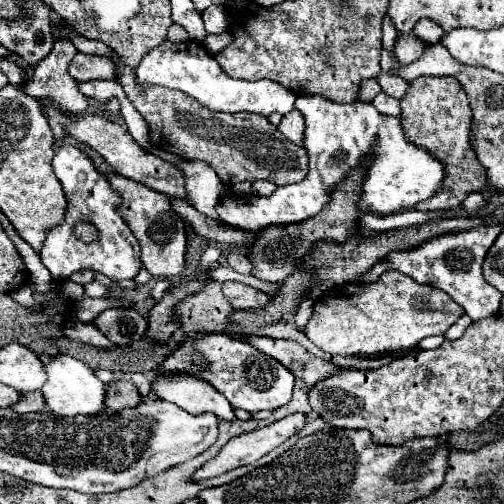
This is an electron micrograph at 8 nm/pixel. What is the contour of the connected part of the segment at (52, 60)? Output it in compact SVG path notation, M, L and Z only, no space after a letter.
M58 38L58 40L54 42L54 48L52 48L50 56L44 58L42 62L38 62L38 66L34 68L32 78L30 78L24 86L20 86L20 90L26 92L26 94L30 94L30 96L34 96L34 98L42 98L42 96L50 98L50 100L56 104L56 108L60 108L62 112L82 114L82 112L86 110L86 106L88 106L88 98L80 92L78 82L76 82L76 80L70 76L70 72L68 72L70 60L72 60L76 54L78 54L78 50L76 50L76 46L74 46L68 38Z

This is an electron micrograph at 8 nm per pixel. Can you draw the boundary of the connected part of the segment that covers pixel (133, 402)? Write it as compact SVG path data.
M116 380L112 384L108 384L106 388L106 406L114 412L124 410L124 408L134 408L138 404L142 404L142 396L136 390L136 386L132 382L124 382L124 380Z

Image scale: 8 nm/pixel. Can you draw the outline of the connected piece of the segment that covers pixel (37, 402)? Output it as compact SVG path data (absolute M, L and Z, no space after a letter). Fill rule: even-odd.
M30 392L30 394L22 394L20 402L14 404L12 408L18 414L28 414L28 412L40 412L40 410L44 410L44 406L46 406L46 402L44 402L42 392Z

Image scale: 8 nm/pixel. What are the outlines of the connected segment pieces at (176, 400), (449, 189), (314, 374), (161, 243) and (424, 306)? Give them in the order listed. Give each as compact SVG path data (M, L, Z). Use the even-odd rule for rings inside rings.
M194 376L156 378L154 390L162 400L172 402L194 416L212 412L220 420L226 420L226 422L236 420L234 408L230 406L230 402L200 378L194 378Z
M420 76L412 80L406 98L400 100L400 106L406 136L412 142L418 142L418 146L426 146L436 158L442 158L446 162L446 170L450 170L450 182L446 182L446 186L442 186L442 190L430 198L426 206L422 206L422 212L458 208L470 192L478 192L486 186L486 170L478 162L468 138L472 112L456 76Z
M244 336L248 344L264 352L266 356L272 356L282 366L286 366L296 378L304 380L308 386L314 386L322 378L334 374L338 366L332 362L326 362L314 354L310 354L304 346L292 340L274 340L266 336Z
M108 172L106 180L112 186L112 190L122 198L122 202L118 206L118 212L124 218L124 222L130 226L132 234L140 242L144 268L154 278L180 276L182 270L184 270L184 254L186 254L188 234L186 234L186 222L176 214L170 198L162 192L156 192L156 190L148 188L142 182L130 180L130 178L114 174L114 172Z
M386 270L370 284L342 284L326 290L314 304L304 334L322 350L340 356L386 354L416 348L426 336L444 334L460 316L462 306L446 292L414 282L398 270Z

